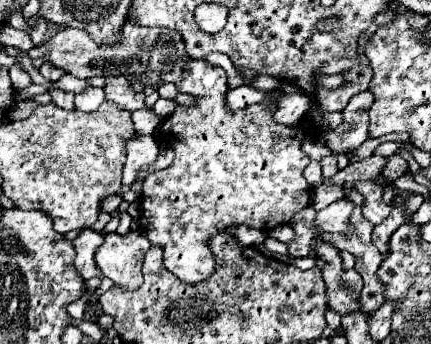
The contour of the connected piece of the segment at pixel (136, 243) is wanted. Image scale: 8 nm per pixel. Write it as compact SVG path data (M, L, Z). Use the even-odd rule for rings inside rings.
M129 232L125 236L105 234L103 246L95 252L95 262L105 278L123 290L135 290L143 284L143 258L151 248L149 240L141 232Z

